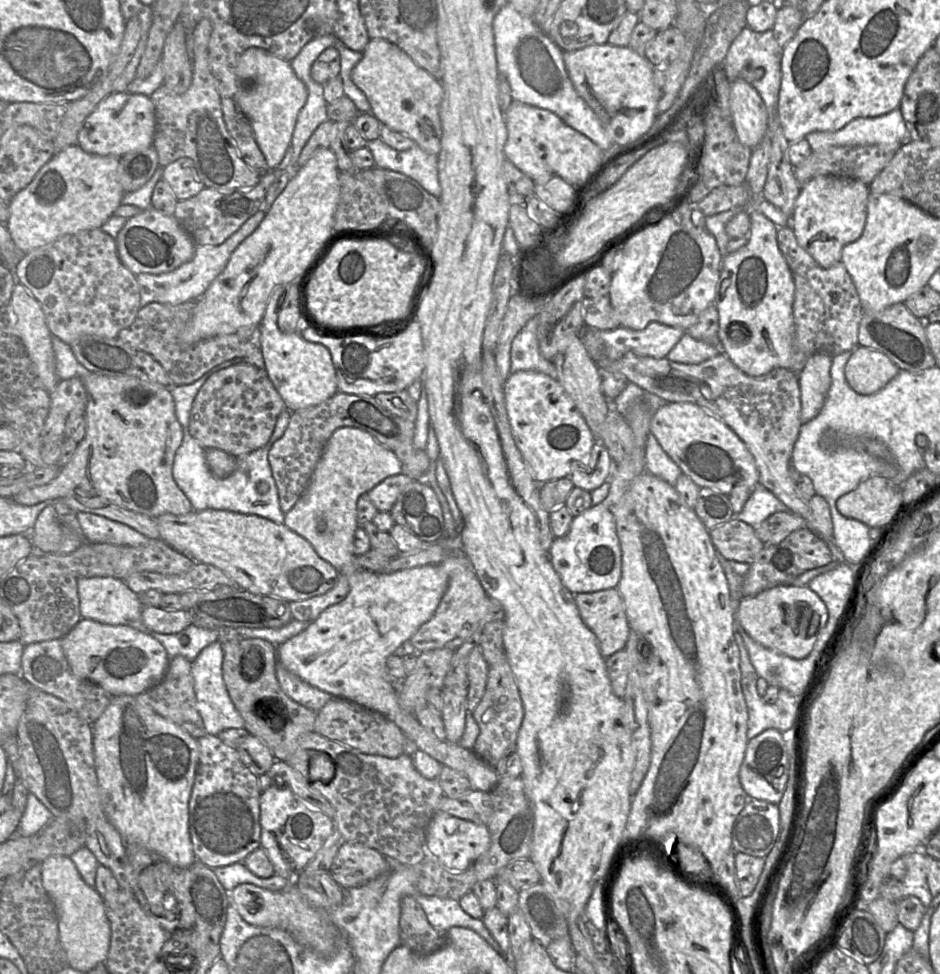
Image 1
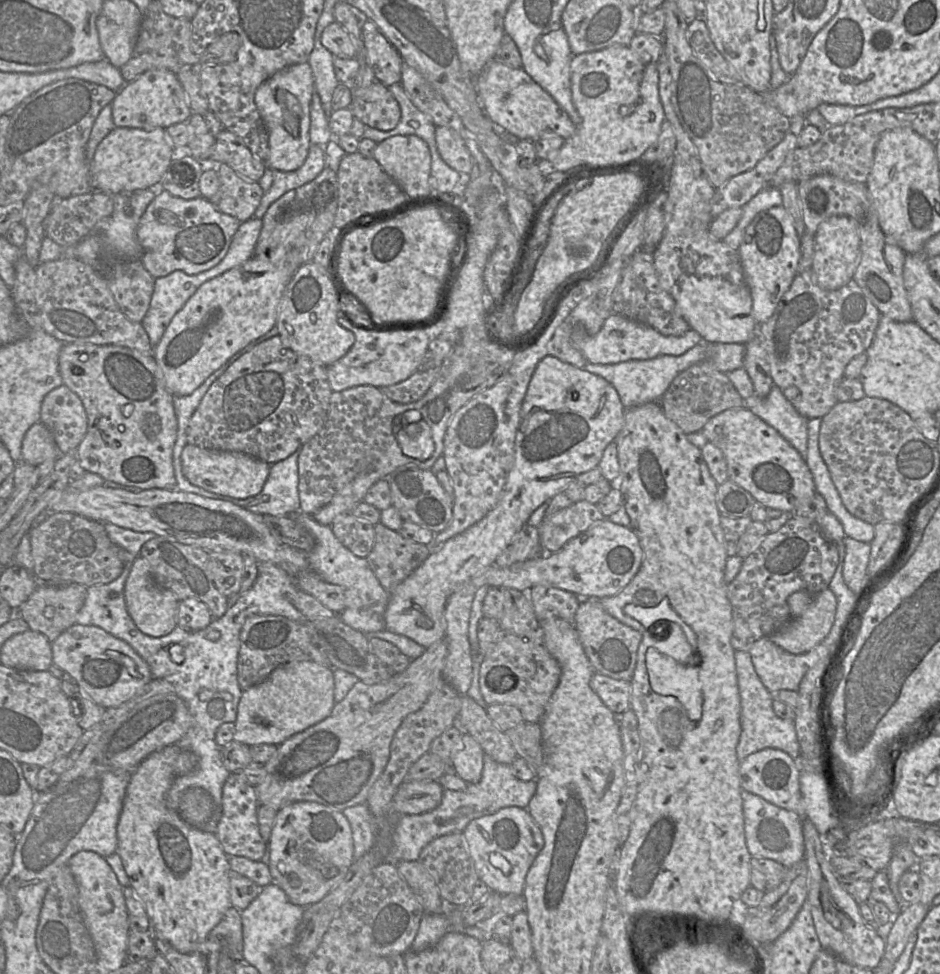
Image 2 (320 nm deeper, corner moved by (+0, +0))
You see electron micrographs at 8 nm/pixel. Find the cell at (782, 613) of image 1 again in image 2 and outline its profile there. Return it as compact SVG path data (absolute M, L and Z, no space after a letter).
M828 588L817 595L794 592L788 597L787 603L792 613L792 619L769 637L777 646L791 654L806 653L823 641L830 632L836 615L836 597Z

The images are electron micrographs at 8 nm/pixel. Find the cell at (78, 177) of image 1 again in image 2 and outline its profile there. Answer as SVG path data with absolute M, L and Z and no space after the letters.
M115 127L98 144L90 160L90 176L94 191L103 191L110 195L132 194L136 190L145 190L160 184L175 155L176 152L163 128L143 130Z

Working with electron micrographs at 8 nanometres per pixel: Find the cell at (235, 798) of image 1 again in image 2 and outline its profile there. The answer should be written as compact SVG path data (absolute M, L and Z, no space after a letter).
M232 772L222 788L222 816L216 830L224 852L228 857L241 856L253 861L266 860L268 843L260 834L257 811L258 800L255 787L248 784L241 772Z

